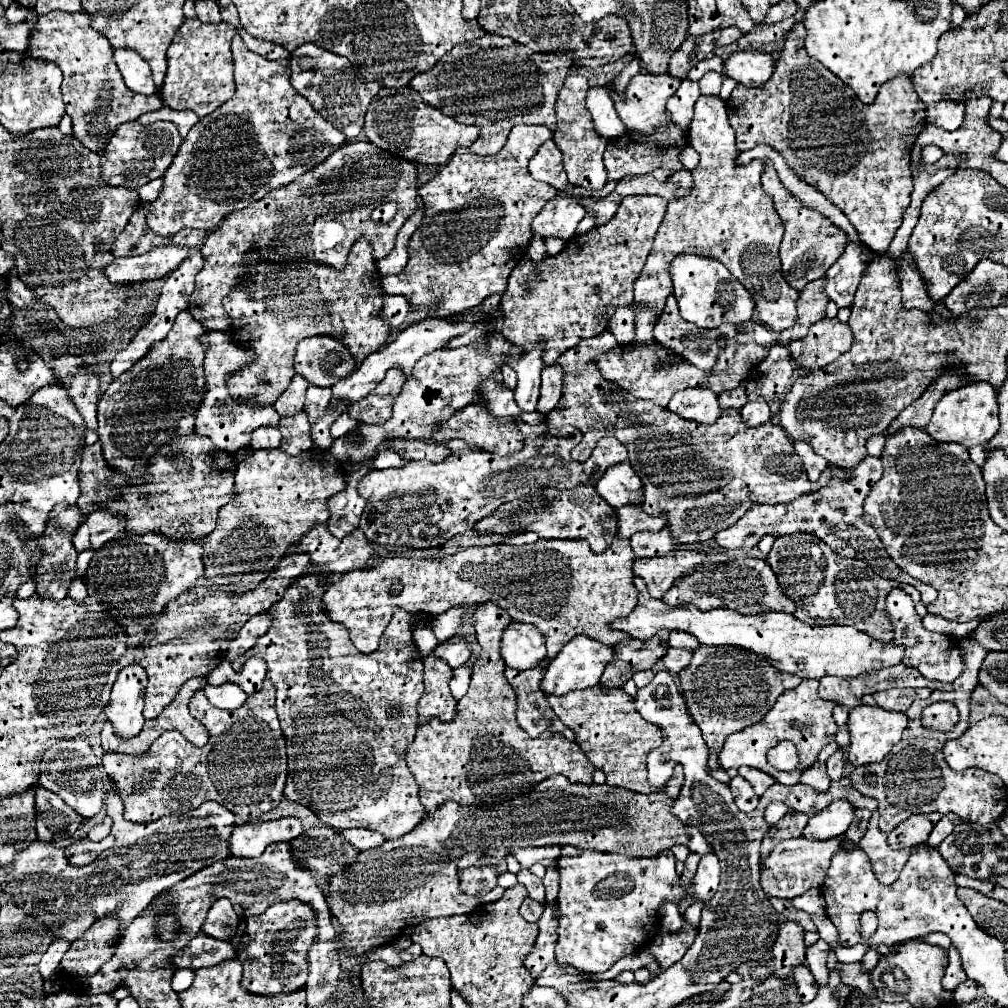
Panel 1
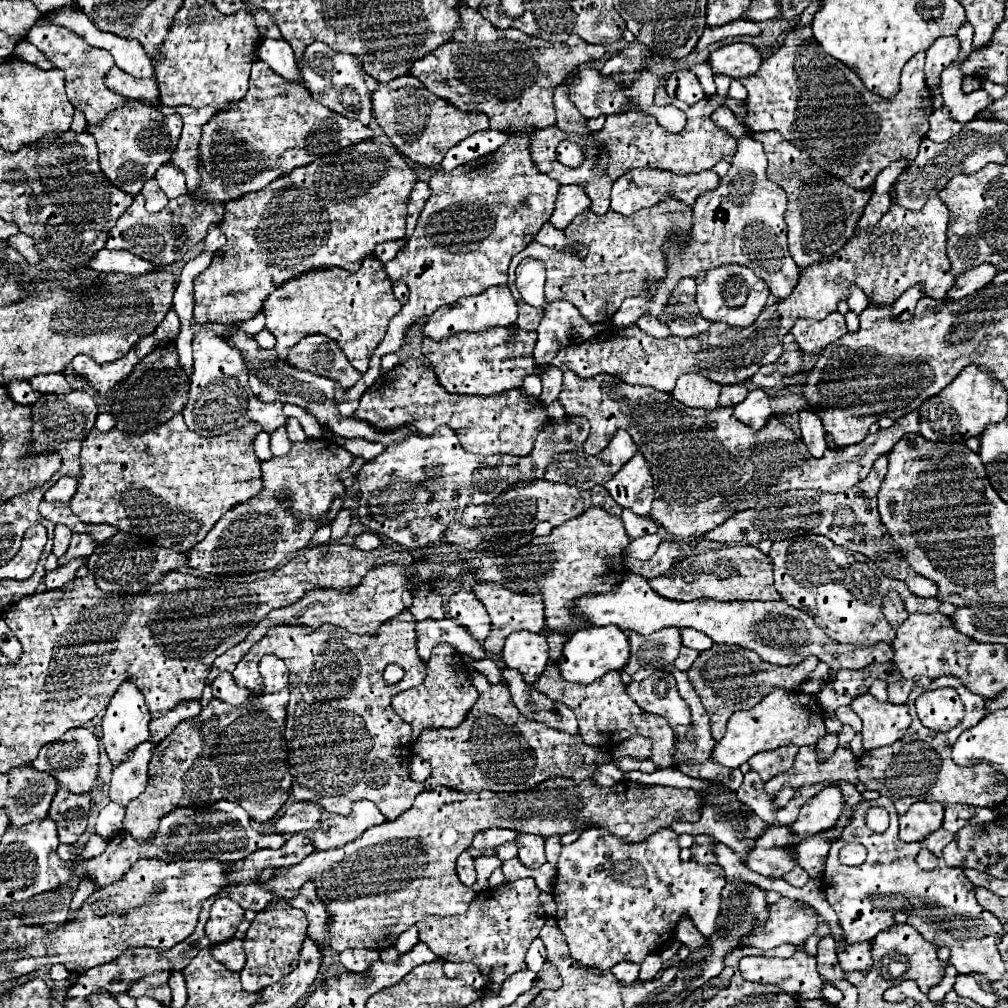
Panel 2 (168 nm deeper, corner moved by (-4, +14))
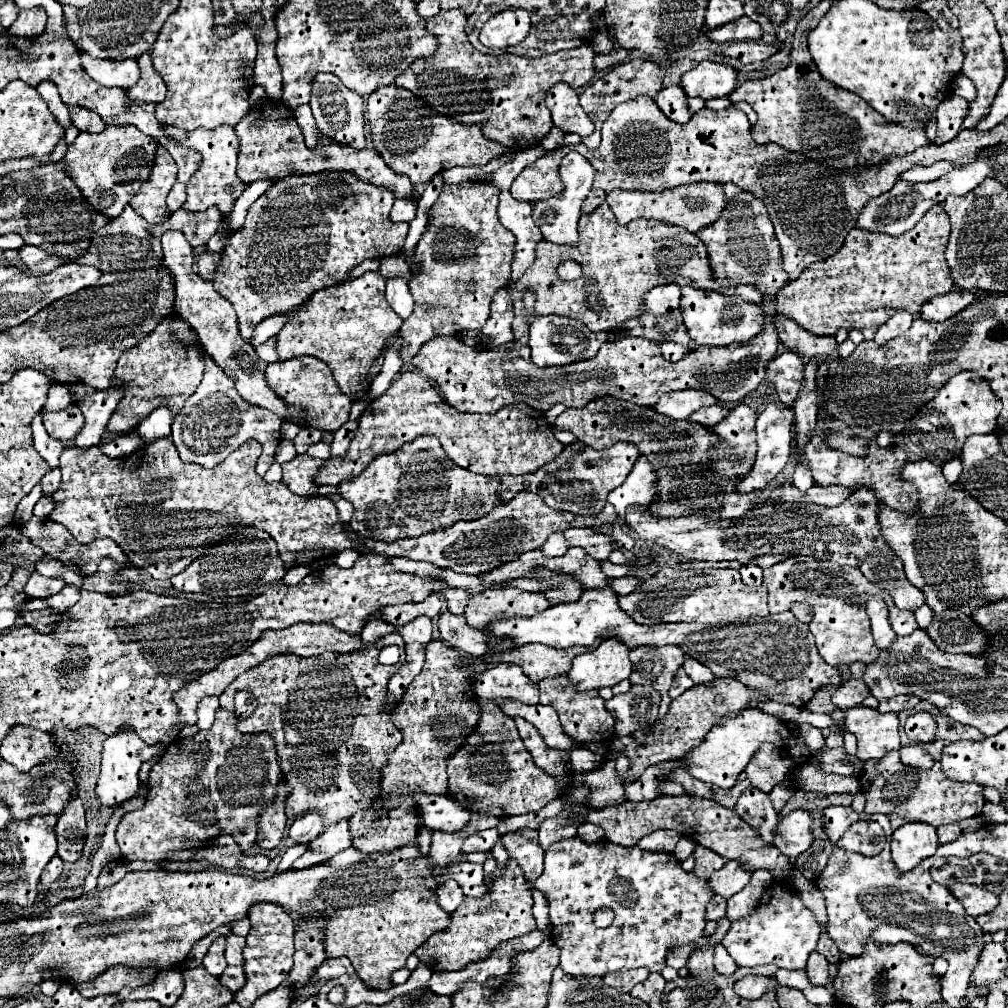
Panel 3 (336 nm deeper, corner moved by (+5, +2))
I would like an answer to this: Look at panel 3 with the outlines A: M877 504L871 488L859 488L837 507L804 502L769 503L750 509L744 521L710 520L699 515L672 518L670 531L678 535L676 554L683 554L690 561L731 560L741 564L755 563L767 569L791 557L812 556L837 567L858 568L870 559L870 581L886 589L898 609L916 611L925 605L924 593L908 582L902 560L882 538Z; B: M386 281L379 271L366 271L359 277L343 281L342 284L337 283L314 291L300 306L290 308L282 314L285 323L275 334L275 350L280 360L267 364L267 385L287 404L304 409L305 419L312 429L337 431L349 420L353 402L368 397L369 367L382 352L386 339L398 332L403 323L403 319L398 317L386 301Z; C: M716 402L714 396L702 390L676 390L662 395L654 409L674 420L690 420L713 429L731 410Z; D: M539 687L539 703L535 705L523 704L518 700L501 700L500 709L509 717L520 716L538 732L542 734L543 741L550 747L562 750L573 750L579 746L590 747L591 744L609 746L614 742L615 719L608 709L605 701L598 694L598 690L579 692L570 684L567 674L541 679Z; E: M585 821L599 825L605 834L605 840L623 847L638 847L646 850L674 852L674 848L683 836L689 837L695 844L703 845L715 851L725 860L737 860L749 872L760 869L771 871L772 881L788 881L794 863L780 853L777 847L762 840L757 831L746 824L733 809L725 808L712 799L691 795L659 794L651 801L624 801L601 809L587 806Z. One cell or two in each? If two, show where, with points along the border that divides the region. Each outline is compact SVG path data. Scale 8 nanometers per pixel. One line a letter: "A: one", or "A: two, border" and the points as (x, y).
A: one
B: two, border (279, 361), (301, 355), (316, 356), (330, 369), (338, 387), (352, 402)
C: two, border (715, 404), (700, 407), (689, 419)
D: two, border (539, 703), (549, 705), (554, 710), (561, 728), (579, 745)
E: two, border (682, 836), (673, 829), (656, 829), (646, 834), (637, 844)

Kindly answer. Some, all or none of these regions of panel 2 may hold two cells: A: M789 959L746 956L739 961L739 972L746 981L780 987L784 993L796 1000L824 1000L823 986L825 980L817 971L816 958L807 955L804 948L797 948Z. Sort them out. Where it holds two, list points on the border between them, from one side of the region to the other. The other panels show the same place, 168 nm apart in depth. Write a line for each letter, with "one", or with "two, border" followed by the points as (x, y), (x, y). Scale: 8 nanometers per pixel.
A: one

